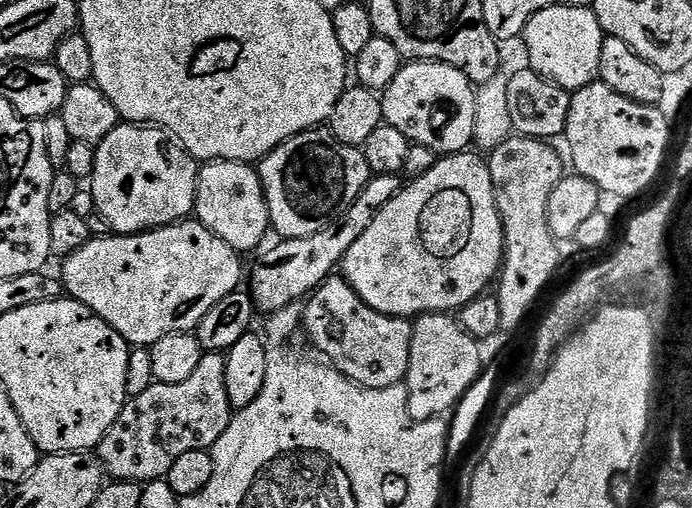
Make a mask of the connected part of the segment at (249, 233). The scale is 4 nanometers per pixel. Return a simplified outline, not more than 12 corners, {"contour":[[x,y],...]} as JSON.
{"contour":[[199,169],[195,219],[238,254],[270,232],[259,171]]}

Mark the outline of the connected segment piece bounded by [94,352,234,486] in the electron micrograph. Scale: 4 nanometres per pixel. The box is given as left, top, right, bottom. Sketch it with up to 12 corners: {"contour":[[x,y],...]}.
{"contour":[[224,356],[131,397],[94,449],[113,481],[163,480],[234,409]]}

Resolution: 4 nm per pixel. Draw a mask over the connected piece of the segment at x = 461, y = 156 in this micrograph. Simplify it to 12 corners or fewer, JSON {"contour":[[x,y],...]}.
{"contour":[[475,151],[401,187],[342,261],[382,315],[452,314],[504,262]]}

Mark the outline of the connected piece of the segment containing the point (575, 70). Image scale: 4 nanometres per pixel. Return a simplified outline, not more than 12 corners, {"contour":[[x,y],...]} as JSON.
{"contour":[[554,6],[524,27],[527,67],[567,90],[599,77],[591,8]]}

